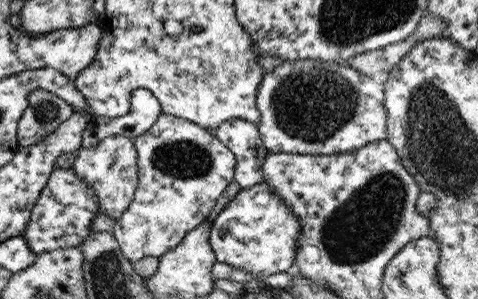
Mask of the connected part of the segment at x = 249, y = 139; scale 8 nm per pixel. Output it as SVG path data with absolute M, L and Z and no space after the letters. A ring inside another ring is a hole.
M243 119L225 120L217 127L216 137L235 154L234 182L251 188L262 182L261 165L268 155L258 124Z

